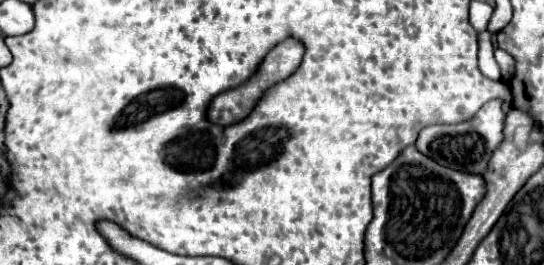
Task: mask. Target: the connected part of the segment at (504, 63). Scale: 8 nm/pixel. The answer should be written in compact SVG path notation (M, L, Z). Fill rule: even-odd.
M496 48L496 50L494 50L494 56L496 56L496 62L498 62L500 70L502 70L506 76L514 74L514 58L512 58L508 52Z

